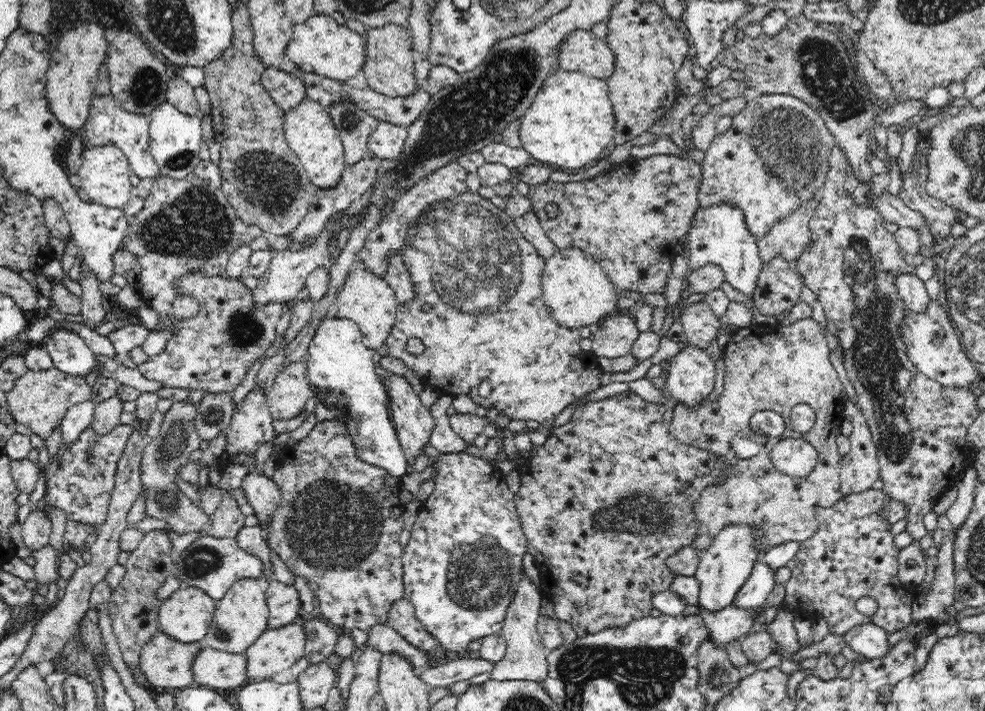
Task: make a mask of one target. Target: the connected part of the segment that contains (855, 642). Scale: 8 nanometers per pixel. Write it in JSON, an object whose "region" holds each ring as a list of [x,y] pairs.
{"region":[[[873,623],[856,626],[843,638],[848,646],[866,659],[882,658],[892,650],[889,633]]]}

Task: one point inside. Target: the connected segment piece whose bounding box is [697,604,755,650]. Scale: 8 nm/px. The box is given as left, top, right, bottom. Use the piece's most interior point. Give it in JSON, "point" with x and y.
{"point":[731,623]}

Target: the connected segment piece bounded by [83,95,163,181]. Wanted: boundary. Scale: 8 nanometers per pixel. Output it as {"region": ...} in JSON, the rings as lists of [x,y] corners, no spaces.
{"region":[[[96,95],[92,99],[83,132],[88,142],[94,147],[113,145],[122,150],[128,159],[129,168],[141,180],[150,178],[155,181],[163,177],[158,164],[150,153],[149,117],[124,110],[111,95]]]}

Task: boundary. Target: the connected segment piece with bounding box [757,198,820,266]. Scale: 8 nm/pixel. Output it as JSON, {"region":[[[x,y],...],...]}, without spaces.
{"region":[[[816,198],[802,204],[788,218],[774,225],[764,238],[757,239],[759,255],[764,266],[777,256],[782,256],[793,265],[811,242],[808,222],[812,219],[820,201]]]}

